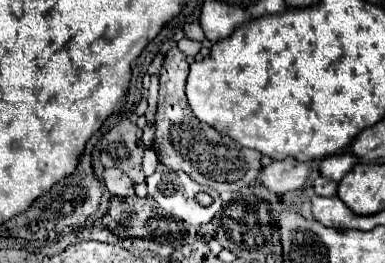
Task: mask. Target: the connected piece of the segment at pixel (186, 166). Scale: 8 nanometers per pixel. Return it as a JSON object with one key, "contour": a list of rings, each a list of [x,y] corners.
{"contour":[[[172,48],[166,58],[160,72],[160,96],[158,96],[158,110],[156,110],[156,140],[154,150],[158,154],[158,160],[164,162],[168,168],[182,170],[188,176],[192,176],[196,182],[210,182],[210,188],[214,188],[218,194],[222,192],[236,192],[250,182],[256,180],[262,154],[250,148],[240,146],[228,136],[218,134],[212,126],[200,124],[198,118],[192,114],[184,86],[188,78],[188,62],[186,56]]]}

